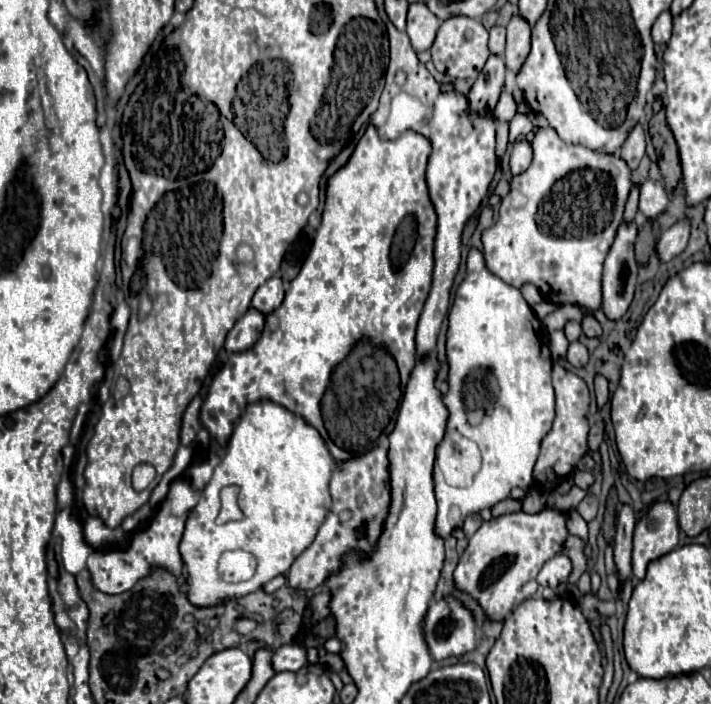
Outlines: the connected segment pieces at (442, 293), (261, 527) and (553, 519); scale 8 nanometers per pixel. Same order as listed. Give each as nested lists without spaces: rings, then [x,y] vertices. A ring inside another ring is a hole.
[[[460,92],[440,94],[434,104],[434,116],[430,122],[432,134],[432,154],[428,160],[426,180],[430,188],[430,198],[438,214],[438,232],[434,246],[434,264],[432,290],[424,304],[424,310],[416,328],[416,354],[426,358],[430,350],[436,348],[436,338],[442,326],[442,320],[450,306],[450,288],[454,284],[456,270],[460,266],[460,236],[466,220],[478,210],[482,200],[488,196],[490,182],[496,172],[496,126],[494,118],[484,114],[470,114],[468,100]]]
[[[260,400],[256,404],[250,404],[246,412],[240,416],[240,422],[234,426],[234,432],[228,440],[226,456],[216,466],[210,482],[200,494],[198,504],[194,506],[192,514],[186,520],[184,536],[180,542],[180,554],[188,570],[188,598],[194,606],[214,606],[222,604],[224,598],[236,598],[254,592],[256,588],[264,586],[268,580],[272,580],[278,574],[286,574],[292,566],[292,562],[310,546],[314,540],[318,528],[322,526],[328,508],[330,508],[330,492],[328,482],[334,468],[334,456],[330,450],[326,450],[326,442],[322,442],[322,436],[314,426],[310,426],[304,418],[292,414],[284,406]],[[236,484],[240,486],[240,508],[244,512],[244,518],[240,522],[228,522],[218,526],[214,520],[220,512],[220,490],[224,486]],[[226,550],[244,550],[250,552],[256,558],[256,574],[250,580],[232,584],[224,582],[218,574],[218,560]]]
[[[544,508],[540,514],[520,510],[492,518],[470,538],[454,570],[454,586],[472,596],[490,620],[502,622],[524,600],[522,586],[534,580],[542,564],[560,552],[566,536],[566,514],[552,508]]]

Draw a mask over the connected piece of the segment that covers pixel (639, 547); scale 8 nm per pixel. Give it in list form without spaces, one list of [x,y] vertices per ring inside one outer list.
[[[654,502],[634,528],[634,576],[642,580],[650,560],[656,560],[674,550],[678,544],[678,534],[680,528],[672,502]]]

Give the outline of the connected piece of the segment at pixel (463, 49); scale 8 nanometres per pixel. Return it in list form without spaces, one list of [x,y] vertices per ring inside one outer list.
[[[466,16],[448,18],[446,22],[442,22],[430,52],[432,52],[432,62],[434,62],[436,70],[450,74],[452,78],[476,80],[476,76],[480,74],[482,66],[486,64],[486,60],[490,56],[488,30],[474,18],[466,18]]]

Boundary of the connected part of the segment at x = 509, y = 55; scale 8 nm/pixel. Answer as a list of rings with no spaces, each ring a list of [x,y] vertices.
[[[514,16],[508,24],[508,38],[506,38],[506,54],[504,62],[510,72],[518,72],[522,62],[526,62],[530,52],[530,26],[524,18]]]

